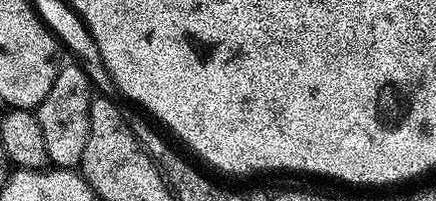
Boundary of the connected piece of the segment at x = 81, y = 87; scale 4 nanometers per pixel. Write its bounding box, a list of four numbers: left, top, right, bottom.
[34,63,94,170]

